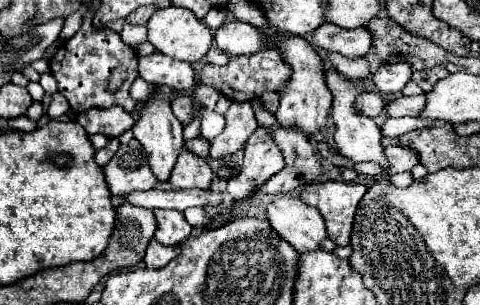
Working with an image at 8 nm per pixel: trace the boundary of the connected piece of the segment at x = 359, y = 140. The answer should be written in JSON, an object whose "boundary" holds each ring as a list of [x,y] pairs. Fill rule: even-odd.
{"boundary":[[[326,70],[326,78],[328,78],[328,86],[332,90],[332,96],[334,96],[332,120],[334,120],[334,126],[336,126],[334,142],[336,142],[338,152],[342,156],[346,156],[348,160],[352,160],[352,162],[376,162],[382,168],[388,168],[388,160],[384,156],[384,148],[380,144],[380,140],[382,140],[380,128],[376,126],[376,122],[372,118],[366,118],[366,116],[362,116],[354,110],[354,100],[358,98],[358,94],[362,94],[360,86],[364,86],[366,82],[360,82],[360,80],[350,82],[340,72],[328,72],[328,70]],[[366,120],[368,120],[368,126],[366,126]]]}

